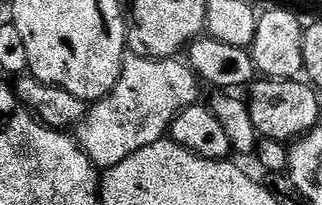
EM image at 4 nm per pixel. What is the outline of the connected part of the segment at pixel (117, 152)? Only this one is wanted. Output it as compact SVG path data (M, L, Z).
M126 54L121 66L121 80L111 93L86 110L85 118L76 128L75 138L94 167L114 167L119 161L131 157L131 153L139 153L139 149L147 149L147 145L162 142L173 126L173 118L185 107L194 106L200 100L197 98L201 90L203 87L196 73L180 58L144 59Z

